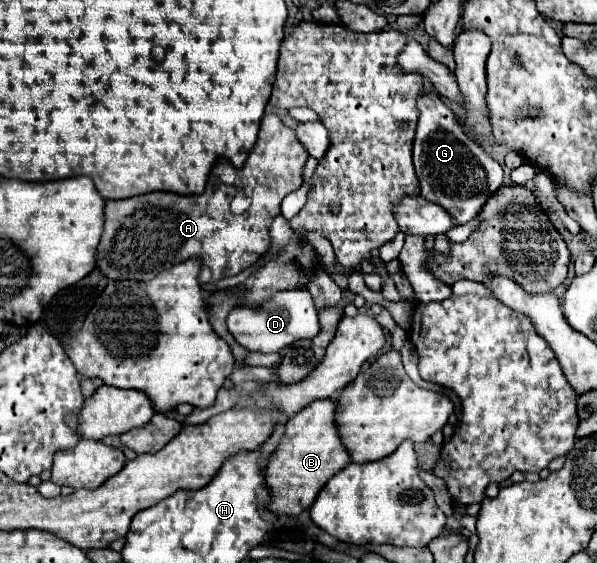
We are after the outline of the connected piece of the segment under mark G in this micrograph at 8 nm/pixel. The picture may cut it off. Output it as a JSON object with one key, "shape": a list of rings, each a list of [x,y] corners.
{"shape":[[[431,90],[429,94],[421,94],[417,100],[417,108],[419,108],[419,120],[417,120],[417,132],[413,142],[413,164],[419,178],[421,196],[445,208],[445,212],[455,218],[455,224],[463,226],[479,214],[483,202],[487,202],[487,198],[495,194],[495,190],[503,184],[503,168],[497,160],[487,156],[485,150],[475,140],[467,136],[461,120],[443,104],[443,100],[435,90]]]}

